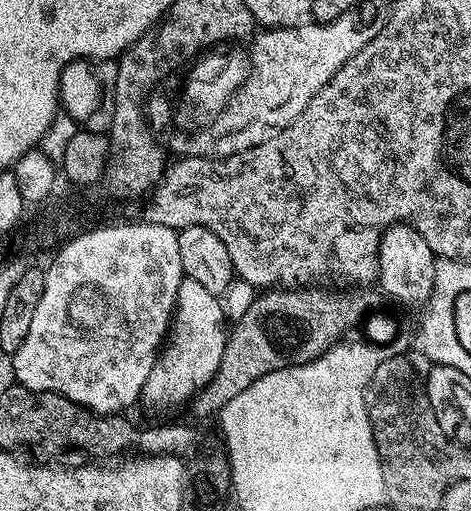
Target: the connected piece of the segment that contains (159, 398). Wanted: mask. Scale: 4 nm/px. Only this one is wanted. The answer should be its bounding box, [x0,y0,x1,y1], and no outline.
[141,276,227,409]

